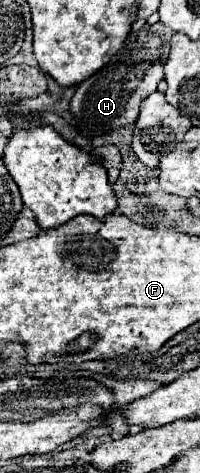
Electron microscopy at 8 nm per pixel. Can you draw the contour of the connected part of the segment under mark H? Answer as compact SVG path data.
M145 25L143 29L139 31L131 31L125 39L125 45L117 51L115 59L111 59L99 73L95 73L93 77L89 77L85 83L81 83L77 89L75 89L75 95L69 103L69 111L71 111L71 117L75 121L73 125L73 131L81 137L95 137L95 135L105 135L105 133L111 133L115 129L121 129L129 123L135 123L137 121L137 115L139 115L139 105L141 101L151 95L159 81L163 79L163 65L169 57L169 39L173 33L167 33L163 35L161 29L165 29L163 25Z

